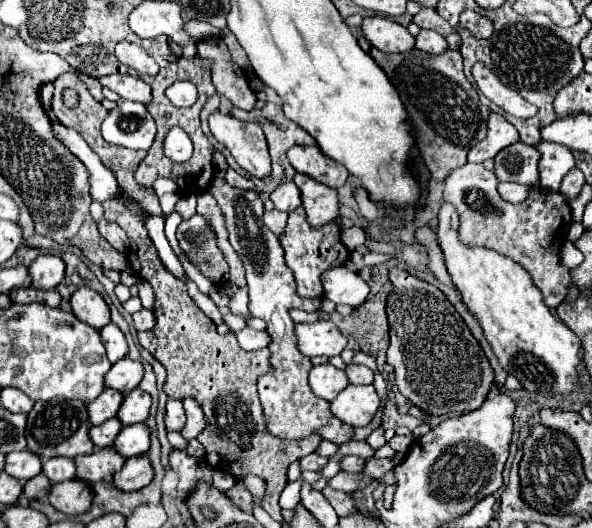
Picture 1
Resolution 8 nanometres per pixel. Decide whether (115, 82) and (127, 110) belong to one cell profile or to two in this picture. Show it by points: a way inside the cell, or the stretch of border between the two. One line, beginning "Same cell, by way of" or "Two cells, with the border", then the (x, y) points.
Two cells, with the border (121, 100), (137, 101), (145, 104)

